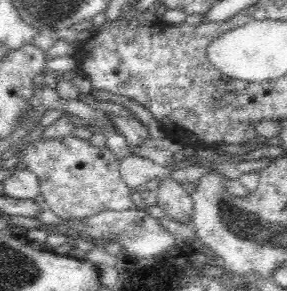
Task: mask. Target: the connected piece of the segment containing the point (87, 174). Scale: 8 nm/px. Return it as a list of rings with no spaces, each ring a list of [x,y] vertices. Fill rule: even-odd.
[[[42,127],[37,129],[31,136],[24,139],[23,141],[23,148],[19,149],[17,152],[21,152],[23,150],[23,159],[21,159],[22,165],[25,165],[25,169],[35,173],[37,175],[37,180],[40,184],[40,194],[44,197],[45,202],[45,208],[52,210],[53,214],[55,216],[59,216],[59,218],[63,219],[71,219],[71,218],[87,218],[89,216],[93,216],[93,214],[99,214],[100,212],[103,212],[104,210],[116,210],[116,211],[126,211],[129,209],[135,209],[137,206],[133,201],[131,200],[131,194],[133,192],[132,189],[130,189],[125,182],[122,181],[119,169],[119,163],[116,157],[112,154],[111,151],[108,150],[108,147],[95,147],[91,143],[89,143],[89,140],[83,140],[75,135],[68,134],[64,137],[58,137],[56,139],[52,140],[44,140],[42,135],[40,135],[42,130]]]

